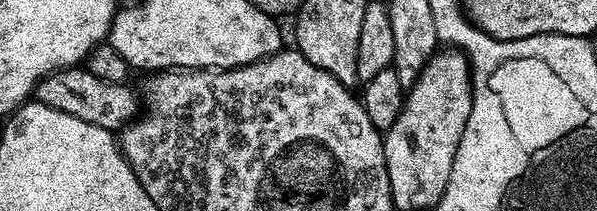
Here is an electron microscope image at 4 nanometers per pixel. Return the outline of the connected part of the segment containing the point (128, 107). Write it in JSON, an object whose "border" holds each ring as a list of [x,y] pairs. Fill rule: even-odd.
{"border":[[[84,68],[56,70],[49,74],[37,86],[36,101],[42,102],[47,108],[55,108],[59,112],[67,112],[79,120],[87,120],[87,124],[95,124],[99,128],[107,128],[120,132],[138,117],[139,94],[132,85],[116,86],[107,84],[107,80],[99,80],[99,76],[91,76]]]}

